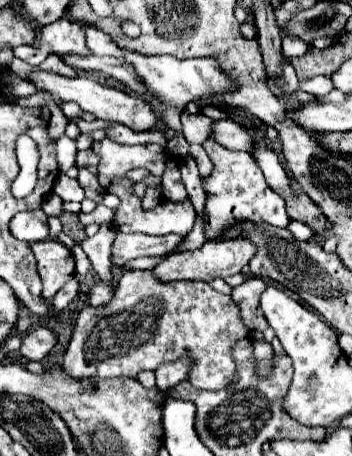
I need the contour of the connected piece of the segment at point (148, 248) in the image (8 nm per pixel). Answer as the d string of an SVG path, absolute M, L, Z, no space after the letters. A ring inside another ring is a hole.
M115 232L115 240L111 246L111 262L117 268L123 268L133 258L139 256L161 256L181 243L184 237L177 234L167 234L167 236L147 236L147 234L125 234L125 232Z

